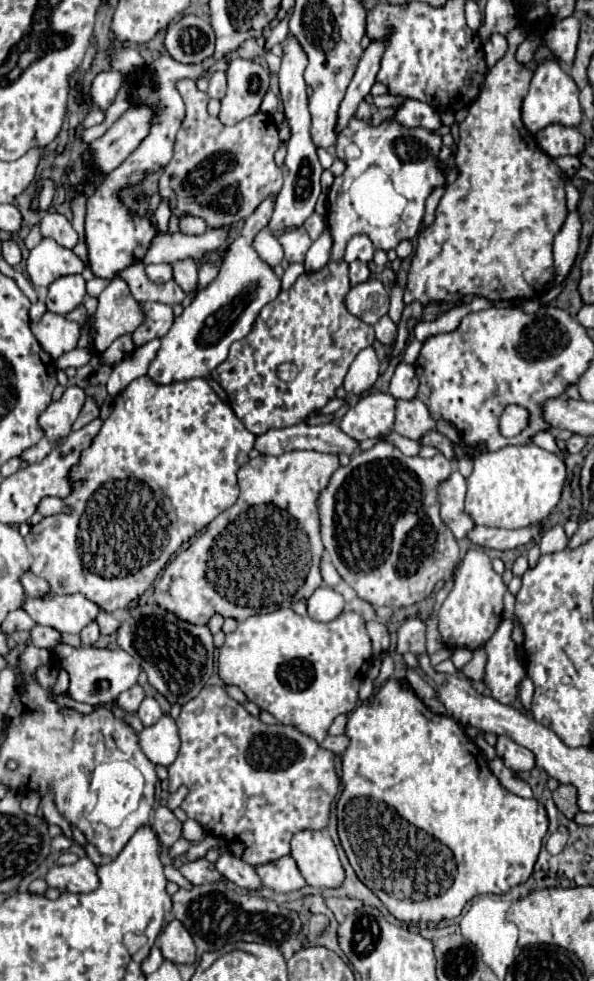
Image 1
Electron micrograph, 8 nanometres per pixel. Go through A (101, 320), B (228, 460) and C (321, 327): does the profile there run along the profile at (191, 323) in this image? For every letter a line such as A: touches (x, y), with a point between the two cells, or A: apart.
A: apart
B: touches (173, 380)
C: touches (245, 335)

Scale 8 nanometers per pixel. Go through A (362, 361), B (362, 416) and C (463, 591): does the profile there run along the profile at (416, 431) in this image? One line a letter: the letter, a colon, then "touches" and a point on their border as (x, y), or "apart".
A: apart
B: touches (394, 414)
C: apart

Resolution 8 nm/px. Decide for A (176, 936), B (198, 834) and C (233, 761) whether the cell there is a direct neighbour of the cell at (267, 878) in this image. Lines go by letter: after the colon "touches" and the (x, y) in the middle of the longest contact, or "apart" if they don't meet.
A: apart
B: apart
C: touches (273, 861)

